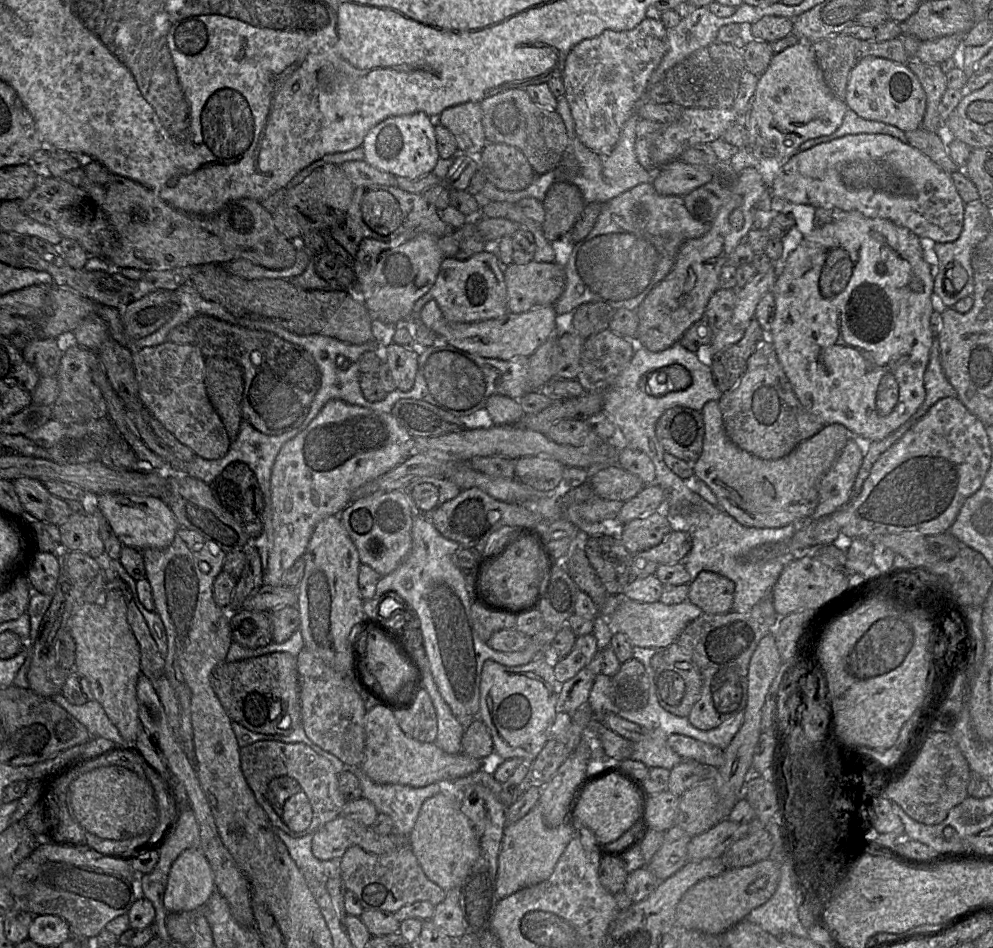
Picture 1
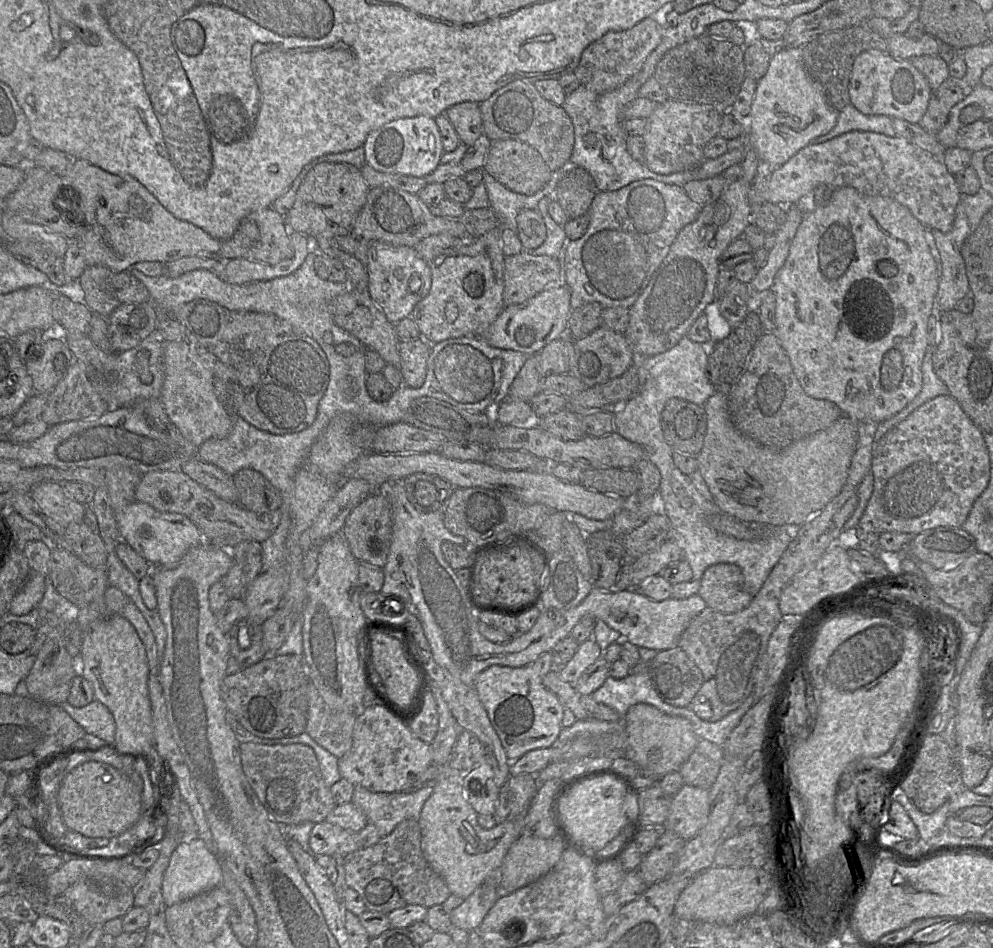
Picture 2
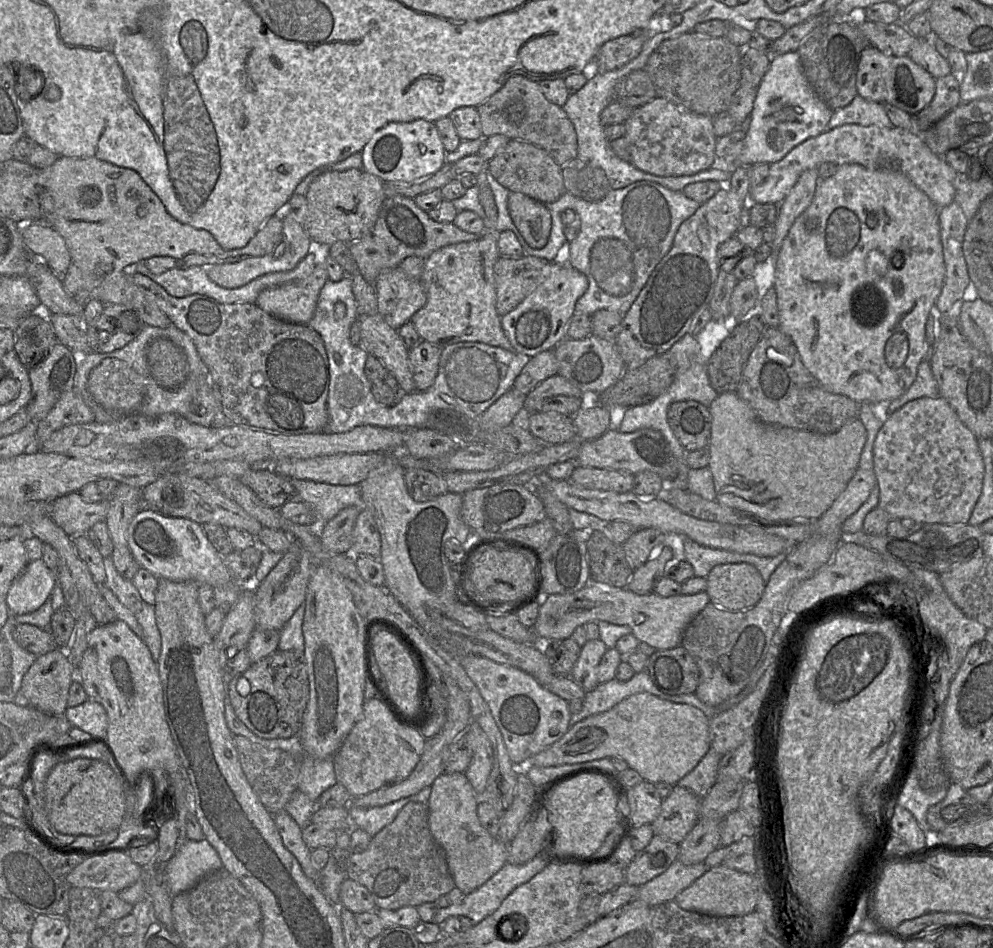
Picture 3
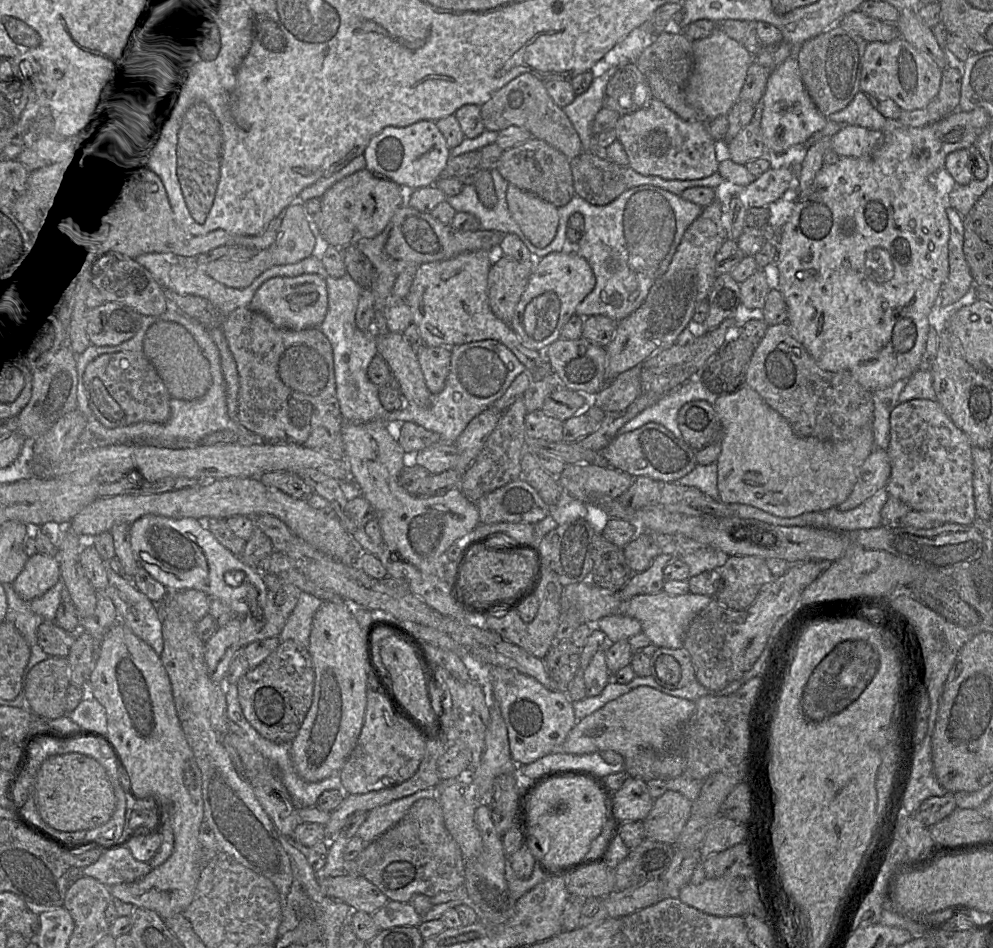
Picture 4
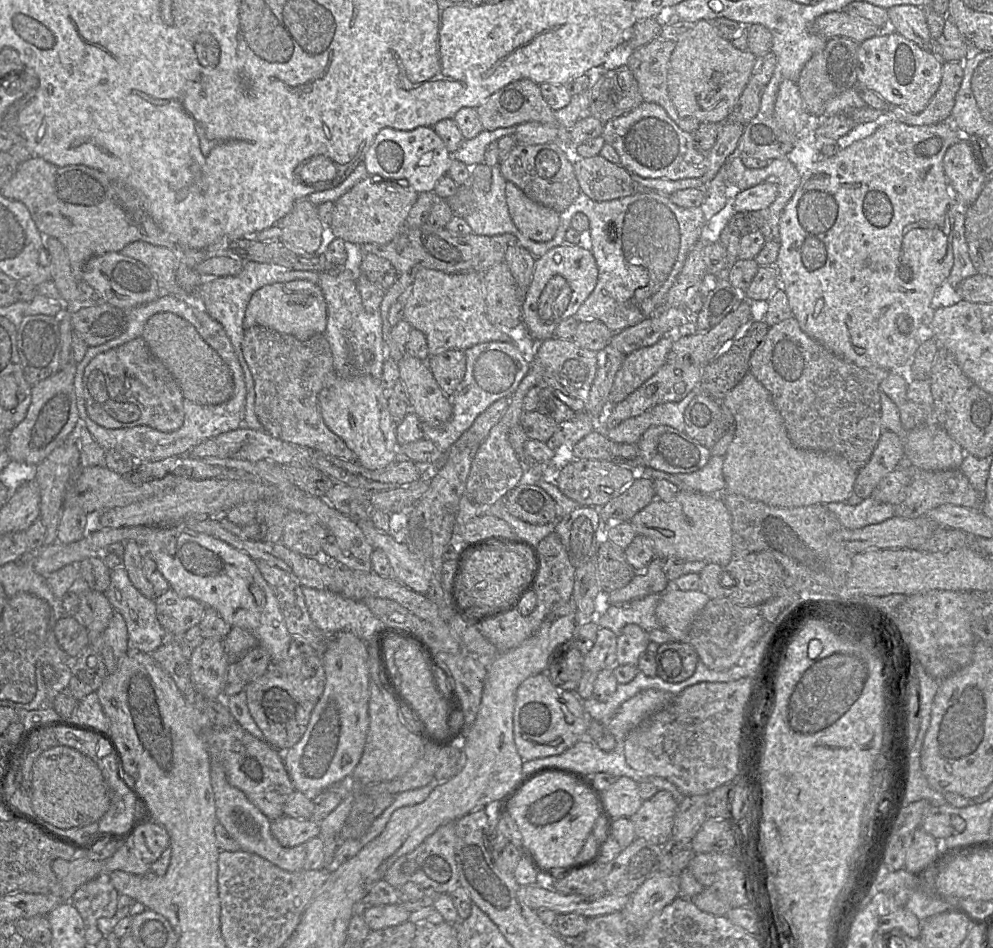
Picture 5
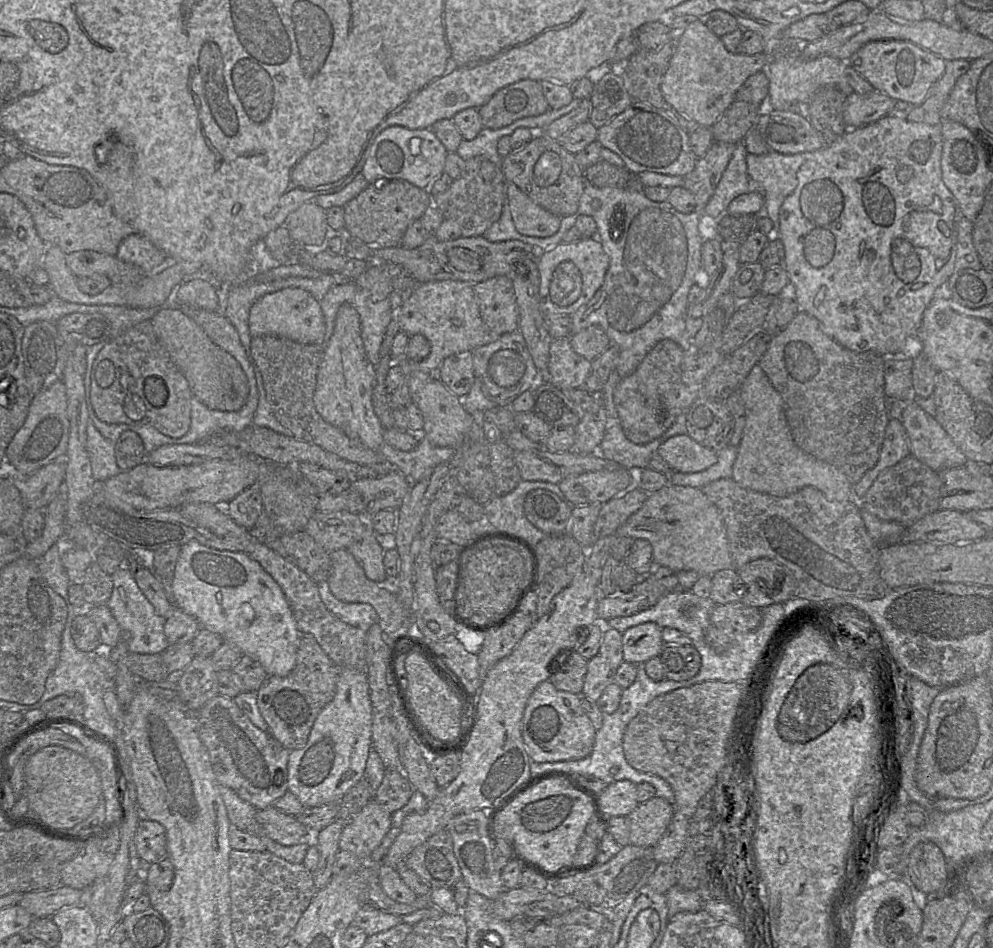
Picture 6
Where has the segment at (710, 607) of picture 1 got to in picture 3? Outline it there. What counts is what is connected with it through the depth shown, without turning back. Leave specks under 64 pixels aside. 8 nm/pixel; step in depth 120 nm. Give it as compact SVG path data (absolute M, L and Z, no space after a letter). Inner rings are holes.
M748 563L717 565L706 579L710 602L731 612L756 605L765 589L761 574Z

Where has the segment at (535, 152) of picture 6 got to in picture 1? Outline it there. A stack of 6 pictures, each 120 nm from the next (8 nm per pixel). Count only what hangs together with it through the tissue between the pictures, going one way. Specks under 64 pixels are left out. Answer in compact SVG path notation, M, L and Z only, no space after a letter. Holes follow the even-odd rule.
M487 143L477 157L487 181L501 190L522 190L537 175L524 153L511 145Z

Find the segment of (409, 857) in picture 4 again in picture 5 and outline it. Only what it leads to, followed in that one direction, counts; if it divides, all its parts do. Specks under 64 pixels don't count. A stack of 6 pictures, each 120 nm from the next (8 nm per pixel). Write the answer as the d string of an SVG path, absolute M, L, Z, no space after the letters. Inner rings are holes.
M446 823L427 837L414 851L400 857L387 870L383 879L400 889L407 882L419 884L427 893L450 894L460 886L455 859L455 823Z

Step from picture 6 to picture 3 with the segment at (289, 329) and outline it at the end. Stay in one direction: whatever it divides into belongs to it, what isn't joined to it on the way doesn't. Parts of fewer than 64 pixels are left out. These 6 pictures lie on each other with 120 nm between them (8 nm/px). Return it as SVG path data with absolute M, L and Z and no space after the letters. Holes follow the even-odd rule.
M319 261L306 278L263 290L255 304L268 314L295 324L308 325L313 318L328 272Z

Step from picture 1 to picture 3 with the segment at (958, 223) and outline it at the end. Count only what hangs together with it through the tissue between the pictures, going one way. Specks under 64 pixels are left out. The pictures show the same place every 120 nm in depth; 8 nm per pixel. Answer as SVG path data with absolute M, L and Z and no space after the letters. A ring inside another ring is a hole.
M846 124L804 141L780 161L769 164L766 179L758 186L751 188L749 202L780 205L804 171L818 169L822 163L826 162L837 166L857 164L874 170L898 170L923 191L938 208L954 201L956 172L945 162L943 156L934 154L925 145L921 132L897 127Z

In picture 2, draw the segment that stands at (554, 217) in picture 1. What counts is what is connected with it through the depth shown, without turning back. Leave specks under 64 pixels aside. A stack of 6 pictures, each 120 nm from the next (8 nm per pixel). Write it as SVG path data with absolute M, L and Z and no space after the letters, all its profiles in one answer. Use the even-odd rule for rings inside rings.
M567 166L553 193L568 219L575 219L586 212L599 192L591 175L583 168Z

